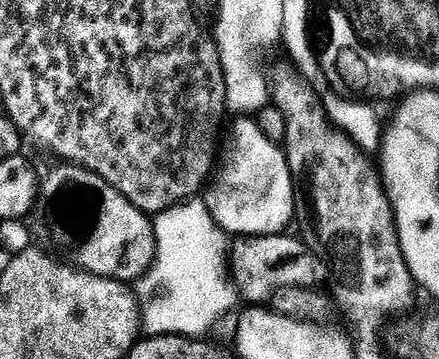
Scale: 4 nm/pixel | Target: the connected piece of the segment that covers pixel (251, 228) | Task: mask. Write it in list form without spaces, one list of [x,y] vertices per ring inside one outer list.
[[[239,118],[232,126],[227,153],[222,153],[221,166],[205,188],[205,203],[220,229],[236,232],[239,238],[271,236],[288,231],[295,216],[296,181],[287,164],[286,151],[264,134],[251,118]]]

